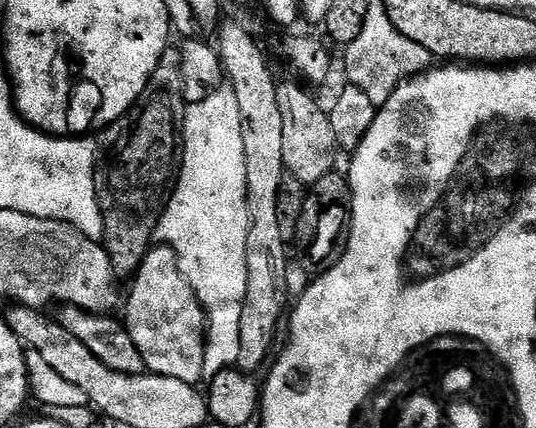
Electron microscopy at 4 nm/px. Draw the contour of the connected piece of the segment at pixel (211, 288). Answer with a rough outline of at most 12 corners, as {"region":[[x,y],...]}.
{"region":[[237,97],[188,106],[155,230],[234,368],[249,233]]}

